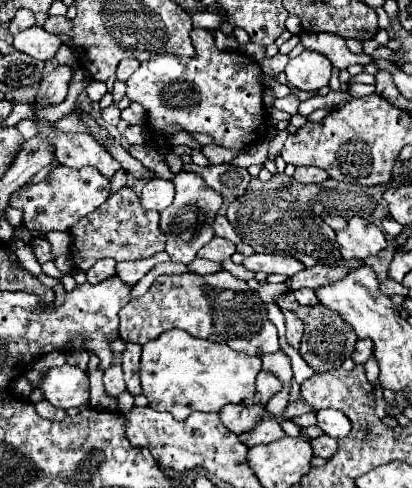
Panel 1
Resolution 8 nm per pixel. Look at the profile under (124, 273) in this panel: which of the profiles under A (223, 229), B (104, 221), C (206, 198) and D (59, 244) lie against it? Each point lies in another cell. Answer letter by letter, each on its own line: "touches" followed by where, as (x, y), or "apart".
A: apart
B: touches (142, 258)
C: touches (168, 254)
D: apart

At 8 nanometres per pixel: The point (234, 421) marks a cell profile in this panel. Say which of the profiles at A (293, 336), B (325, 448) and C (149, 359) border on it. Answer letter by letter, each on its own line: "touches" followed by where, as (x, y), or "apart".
A: apart
B: apart
C: touches (234, 403)

